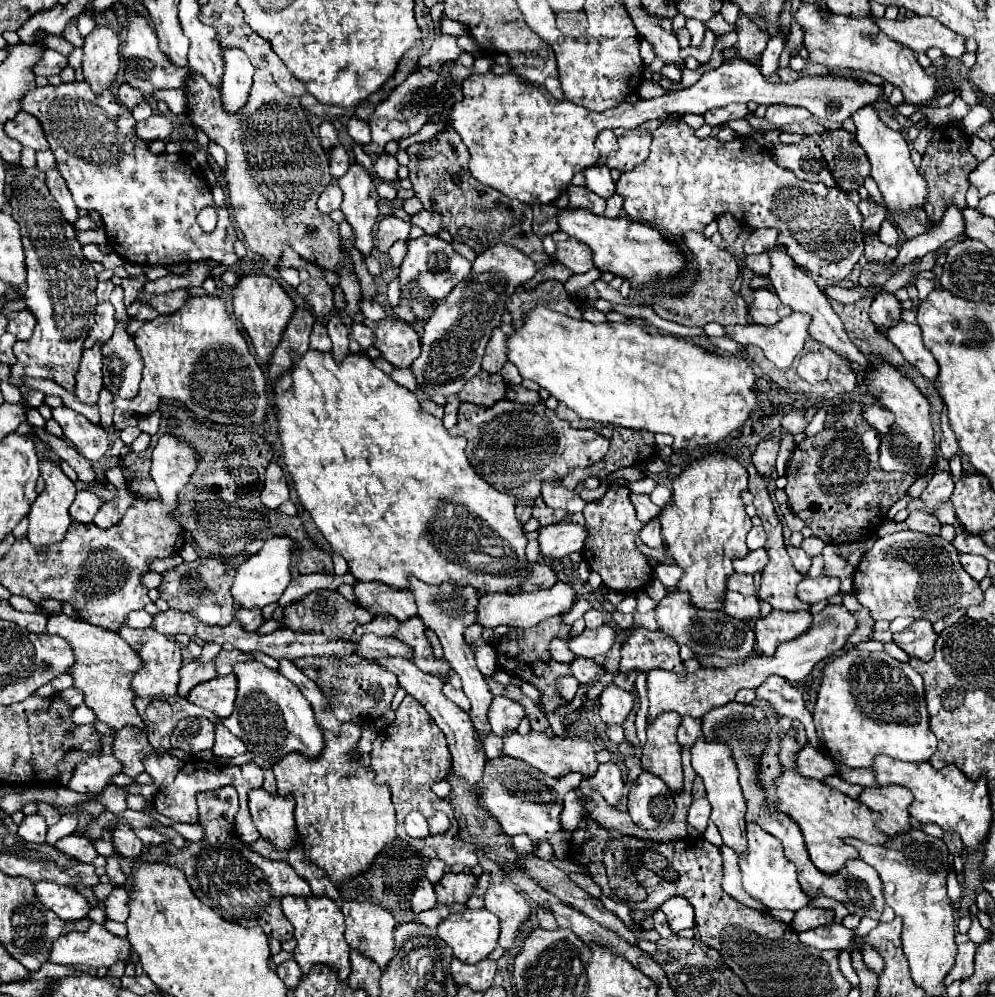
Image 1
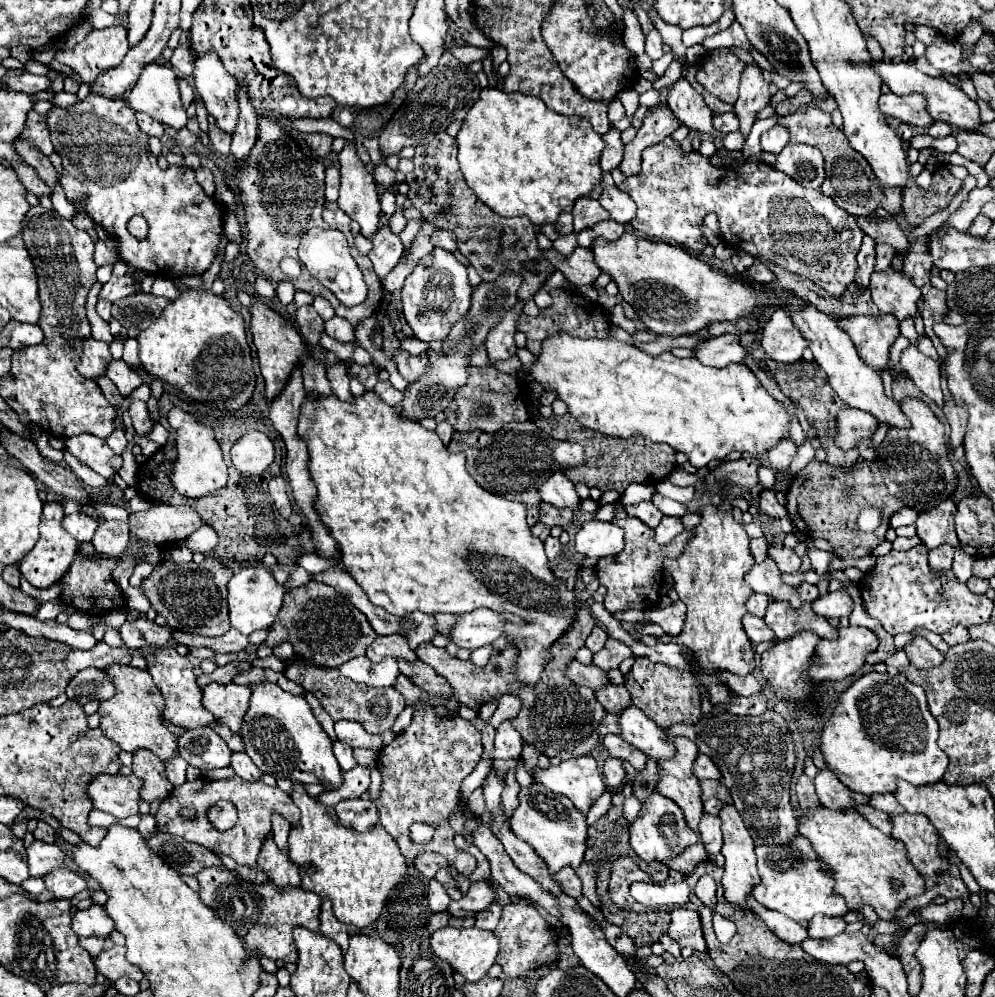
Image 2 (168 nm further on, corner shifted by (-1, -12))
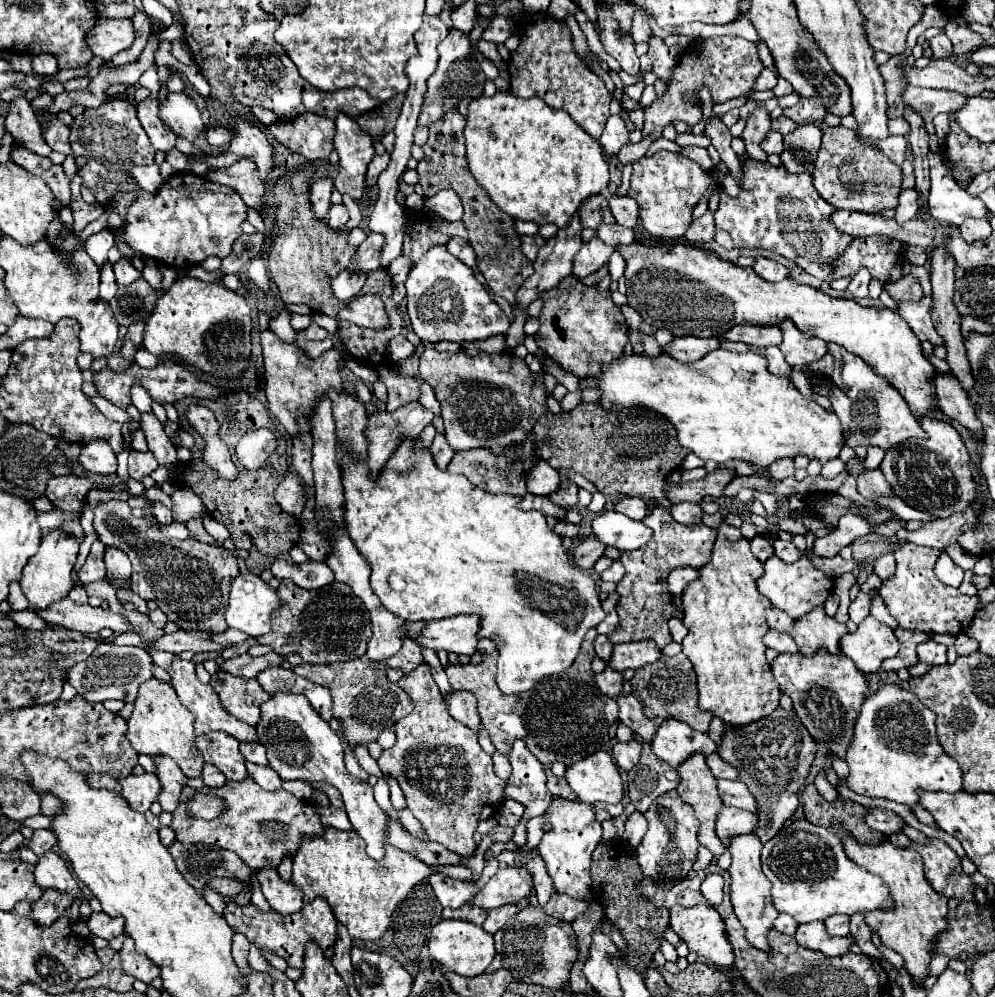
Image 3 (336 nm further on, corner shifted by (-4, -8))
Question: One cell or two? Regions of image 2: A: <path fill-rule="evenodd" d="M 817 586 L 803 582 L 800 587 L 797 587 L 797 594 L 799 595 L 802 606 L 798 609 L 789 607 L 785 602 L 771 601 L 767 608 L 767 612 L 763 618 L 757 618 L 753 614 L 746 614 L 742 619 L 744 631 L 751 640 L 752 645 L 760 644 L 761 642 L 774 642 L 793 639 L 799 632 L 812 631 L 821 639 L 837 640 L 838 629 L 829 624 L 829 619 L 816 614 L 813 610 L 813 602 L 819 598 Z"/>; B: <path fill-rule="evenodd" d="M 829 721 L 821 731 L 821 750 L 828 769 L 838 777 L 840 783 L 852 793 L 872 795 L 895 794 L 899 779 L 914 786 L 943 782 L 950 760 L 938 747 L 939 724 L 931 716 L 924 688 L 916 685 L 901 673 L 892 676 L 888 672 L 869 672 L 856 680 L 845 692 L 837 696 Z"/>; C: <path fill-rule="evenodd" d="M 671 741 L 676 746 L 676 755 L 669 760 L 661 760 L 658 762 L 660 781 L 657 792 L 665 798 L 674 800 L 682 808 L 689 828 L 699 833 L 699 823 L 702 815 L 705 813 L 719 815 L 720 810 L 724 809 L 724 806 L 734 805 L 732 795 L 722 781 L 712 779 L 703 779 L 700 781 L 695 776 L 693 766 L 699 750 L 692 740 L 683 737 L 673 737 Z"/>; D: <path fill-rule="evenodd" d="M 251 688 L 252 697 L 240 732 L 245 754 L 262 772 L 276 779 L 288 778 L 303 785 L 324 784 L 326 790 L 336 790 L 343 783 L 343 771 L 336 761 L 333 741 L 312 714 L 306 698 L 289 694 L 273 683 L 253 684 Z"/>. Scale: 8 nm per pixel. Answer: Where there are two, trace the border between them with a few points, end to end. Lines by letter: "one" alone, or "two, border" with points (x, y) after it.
A: two, border (763, 618), (763, 621), (777, 639)
B: one
C: two, border (700, 781), (700, 796), (705, 812)
D: one

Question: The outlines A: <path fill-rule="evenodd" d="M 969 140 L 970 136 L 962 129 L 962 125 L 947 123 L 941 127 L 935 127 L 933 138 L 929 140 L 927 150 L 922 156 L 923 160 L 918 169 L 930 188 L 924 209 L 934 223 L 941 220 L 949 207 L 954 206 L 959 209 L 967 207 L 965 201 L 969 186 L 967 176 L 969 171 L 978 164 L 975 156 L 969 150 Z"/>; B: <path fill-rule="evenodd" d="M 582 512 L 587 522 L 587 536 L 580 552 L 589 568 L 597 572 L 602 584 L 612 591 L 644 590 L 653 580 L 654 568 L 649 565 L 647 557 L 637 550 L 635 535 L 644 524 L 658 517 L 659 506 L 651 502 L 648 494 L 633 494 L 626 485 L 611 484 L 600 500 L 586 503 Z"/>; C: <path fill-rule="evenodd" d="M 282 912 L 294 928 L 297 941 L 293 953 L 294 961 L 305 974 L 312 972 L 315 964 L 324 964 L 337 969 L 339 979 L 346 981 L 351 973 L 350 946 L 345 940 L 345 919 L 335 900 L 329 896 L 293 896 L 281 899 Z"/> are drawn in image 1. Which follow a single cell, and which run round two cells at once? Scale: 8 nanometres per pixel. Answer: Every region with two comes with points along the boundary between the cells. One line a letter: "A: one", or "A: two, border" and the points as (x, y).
A: one
B: two, border (631, 492), (629, 496), (630, 502), (636, 517), (643, 524)
C: one

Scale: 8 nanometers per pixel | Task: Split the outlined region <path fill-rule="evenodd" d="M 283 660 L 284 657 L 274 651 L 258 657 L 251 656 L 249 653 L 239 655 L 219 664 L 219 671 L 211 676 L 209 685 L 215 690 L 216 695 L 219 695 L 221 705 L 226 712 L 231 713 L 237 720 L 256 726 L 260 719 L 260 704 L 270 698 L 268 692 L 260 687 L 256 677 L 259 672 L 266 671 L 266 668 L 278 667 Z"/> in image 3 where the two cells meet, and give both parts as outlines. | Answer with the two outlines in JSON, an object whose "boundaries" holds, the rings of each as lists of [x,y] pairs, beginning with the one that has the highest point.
{"boundaries":[[[[271,651],[271,653],[254,657],[245,653],[225,660],[223,664],[219,664],[219,671],[233,674],[234,676],[244,676],[245,678],[256,678],[259,672],[266,671],[269,667],[278,667],[283,662],[284,657]]],[[[218,671],[209,685],[219,695],[219,700],[226,712],[250,726],[256,726],[260,719],[260,704],[270,698],[267,691],[260,687],[256,678],[234,676]]]]}

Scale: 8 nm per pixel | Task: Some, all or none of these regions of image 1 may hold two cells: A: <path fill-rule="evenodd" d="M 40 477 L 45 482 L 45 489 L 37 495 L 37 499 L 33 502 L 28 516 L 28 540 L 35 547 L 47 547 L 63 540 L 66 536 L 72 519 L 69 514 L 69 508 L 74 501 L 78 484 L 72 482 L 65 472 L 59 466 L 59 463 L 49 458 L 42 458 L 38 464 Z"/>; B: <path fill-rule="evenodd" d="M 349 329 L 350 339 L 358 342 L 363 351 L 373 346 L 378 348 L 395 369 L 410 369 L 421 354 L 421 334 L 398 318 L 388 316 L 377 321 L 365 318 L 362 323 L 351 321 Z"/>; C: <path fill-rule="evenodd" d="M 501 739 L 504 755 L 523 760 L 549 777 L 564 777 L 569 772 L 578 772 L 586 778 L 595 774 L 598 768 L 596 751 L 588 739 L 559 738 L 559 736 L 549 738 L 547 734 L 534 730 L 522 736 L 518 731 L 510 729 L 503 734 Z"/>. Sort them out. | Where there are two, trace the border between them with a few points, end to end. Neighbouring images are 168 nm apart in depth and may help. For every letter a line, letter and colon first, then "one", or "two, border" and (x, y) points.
A: one
B: two, border (361, 323), (364, 323), (371, 329), (375, 337), (374, 345)
C: one

